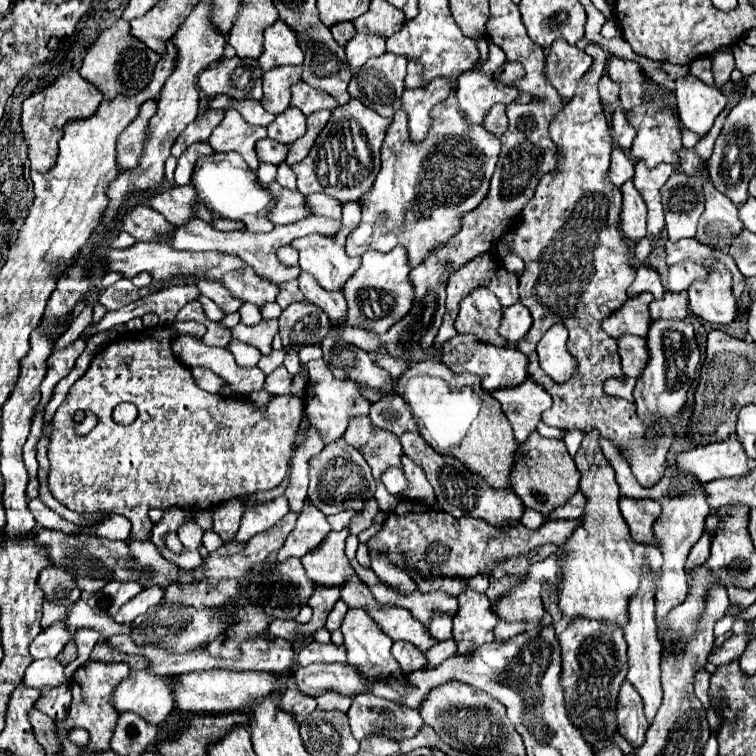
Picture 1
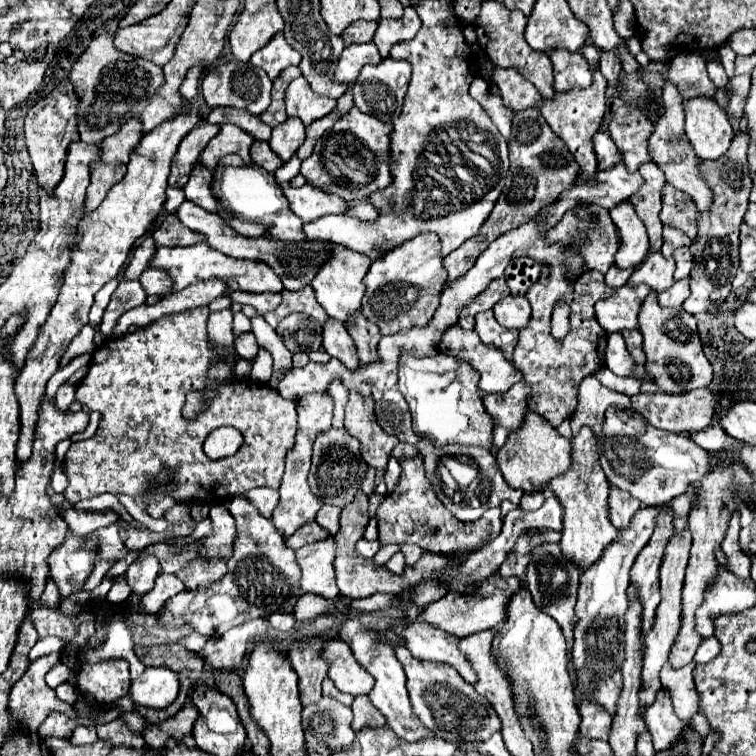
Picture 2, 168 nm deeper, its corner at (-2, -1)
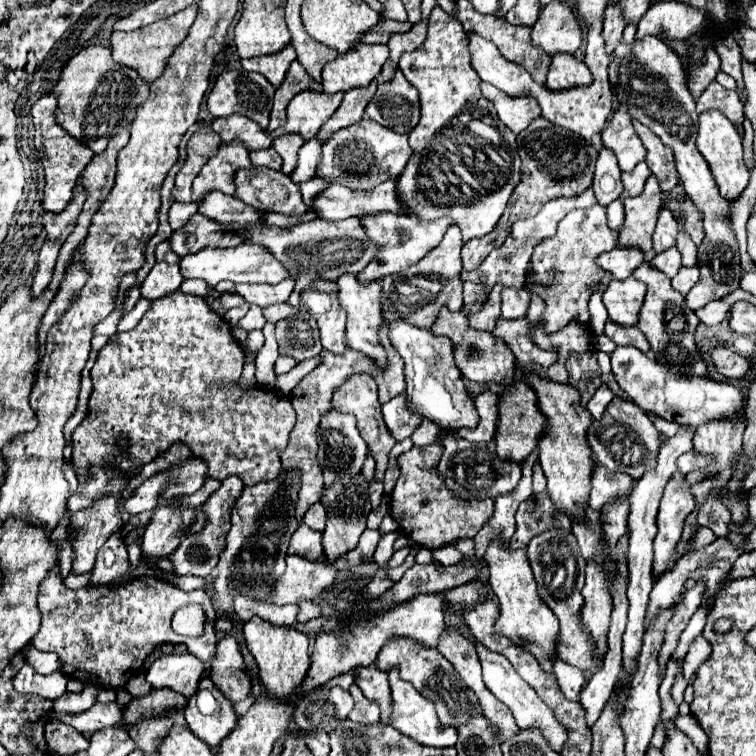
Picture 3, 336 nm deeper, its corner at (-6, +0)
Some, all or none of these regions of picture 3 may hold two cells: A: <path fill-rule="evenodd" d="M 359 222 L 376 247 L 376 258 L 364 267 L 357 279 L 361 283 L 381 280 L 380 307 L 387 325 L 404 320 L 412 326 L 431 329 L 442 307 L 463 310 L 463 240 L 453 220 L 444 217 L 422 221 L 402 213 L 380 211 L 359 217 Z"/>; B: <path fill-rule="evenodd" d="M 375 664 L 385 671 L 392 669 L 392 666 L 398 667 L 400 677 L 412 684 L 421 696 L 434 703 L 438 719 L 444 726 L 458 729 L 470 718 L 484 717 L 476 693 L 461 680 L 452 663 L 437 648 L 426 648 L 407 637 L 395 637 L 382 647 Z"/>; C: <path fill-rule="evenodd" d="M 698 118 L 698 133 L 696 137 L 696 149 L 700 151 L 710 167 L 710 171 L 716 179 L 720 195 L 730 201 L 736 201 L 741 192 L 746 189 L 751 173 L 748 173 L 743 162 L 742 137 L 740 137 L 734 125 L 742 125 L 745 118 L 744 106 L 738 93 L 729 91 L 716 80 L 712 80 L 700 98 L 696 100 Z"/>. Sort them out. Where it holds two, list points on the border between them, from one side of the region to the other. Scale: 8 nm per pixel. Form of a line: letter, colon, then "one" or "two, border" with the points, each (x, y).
A: two, border (452, 225), (444, 232), (441, 240), (422, 258), (411, 266), (388, 274), (380, 279)
B: one
C: two, border (699, 114), (705, 110), (718, 110), (734, 124)

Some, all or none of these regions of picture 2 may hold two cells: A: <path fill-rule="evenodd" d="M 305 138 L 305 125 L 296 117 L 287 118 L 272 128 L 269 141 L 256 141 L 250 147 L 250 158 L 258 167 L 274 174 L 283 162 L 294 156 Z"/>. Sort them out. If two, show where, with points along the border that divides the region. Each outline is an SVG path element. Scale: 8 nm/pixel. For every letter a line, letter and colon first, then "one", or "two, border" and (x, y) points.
A: two, border (268, 142), (269, 147), (283, 161)

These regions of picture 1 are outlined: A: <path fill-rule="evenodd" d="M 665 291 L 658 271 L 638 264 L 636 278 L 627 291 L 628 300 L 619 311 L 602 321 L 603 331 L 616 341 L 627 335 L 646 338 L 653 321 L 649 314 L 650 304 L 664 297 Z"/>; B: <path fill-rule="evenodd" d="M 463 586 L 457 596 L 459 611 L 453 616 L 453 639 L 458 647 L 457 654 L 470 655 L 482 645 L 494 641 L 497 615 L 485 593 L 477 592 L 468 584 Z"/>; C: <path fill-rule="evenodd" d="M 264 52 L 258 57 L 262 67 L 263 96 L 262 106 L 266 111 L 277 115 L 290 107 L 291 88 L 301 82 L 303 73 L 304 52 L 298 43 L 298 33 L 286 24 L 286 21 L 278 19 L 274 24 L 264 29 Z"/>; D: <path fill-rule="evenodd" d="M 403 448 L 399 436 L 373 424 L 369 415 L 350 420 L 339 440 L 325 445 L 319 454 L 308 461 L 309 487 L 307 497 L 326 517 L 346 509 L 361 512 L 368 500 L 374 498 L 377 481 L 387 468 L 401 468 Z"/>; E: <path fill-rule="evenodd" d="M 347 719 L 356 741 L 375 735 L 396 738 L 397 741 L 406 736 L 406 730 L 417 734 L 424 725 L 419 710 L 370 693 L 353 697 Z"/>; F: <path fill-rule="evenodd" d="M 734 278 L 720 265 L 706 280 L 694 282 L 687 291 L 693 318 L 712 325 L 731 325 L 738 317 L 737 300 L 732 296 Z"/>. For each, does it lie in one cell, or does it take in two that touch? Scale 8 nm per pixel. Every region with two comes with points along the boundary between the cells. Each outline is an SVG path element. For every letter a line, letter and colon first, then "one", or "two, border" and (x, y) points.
A: two, border (629, 298), (642, 291), (648, 291), (655, 298)
B: one
C: two, border (302, 65), (284, 64), (273, 66), (263, 71)
D: two, border (342, 437), (361, 454), (376, 481)
E: one
F: one

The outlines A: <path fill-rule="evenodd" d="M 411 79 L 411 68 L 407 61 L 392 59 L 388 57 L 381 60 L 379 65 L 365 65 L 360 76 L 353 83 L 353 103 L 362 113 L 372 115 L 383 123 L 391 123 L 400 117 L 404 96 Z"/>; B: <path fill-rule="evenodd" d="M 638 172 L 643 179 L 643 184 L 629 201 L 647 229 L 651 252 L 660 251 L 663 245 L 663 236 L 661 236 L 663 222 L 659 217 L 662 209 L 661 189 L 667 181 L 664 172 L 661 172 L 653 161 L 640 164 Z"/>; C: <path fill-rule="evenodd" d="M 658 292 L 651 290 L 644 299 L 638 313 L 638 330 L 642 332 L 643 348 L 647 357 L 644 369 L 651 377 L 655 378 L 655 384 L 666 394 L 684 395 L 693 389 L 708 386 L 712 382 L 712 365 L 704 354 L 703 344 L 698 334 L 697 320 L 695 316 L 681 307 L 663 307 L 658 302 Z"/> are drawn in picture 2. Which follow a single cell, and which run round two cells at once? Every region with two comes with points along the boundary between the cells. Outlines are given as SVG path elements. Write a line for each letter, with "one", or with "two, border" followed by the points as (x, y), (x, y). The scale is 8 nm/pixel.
A: one
B: one
C: one

